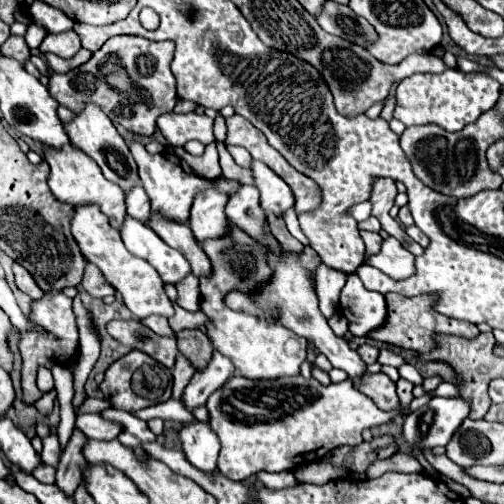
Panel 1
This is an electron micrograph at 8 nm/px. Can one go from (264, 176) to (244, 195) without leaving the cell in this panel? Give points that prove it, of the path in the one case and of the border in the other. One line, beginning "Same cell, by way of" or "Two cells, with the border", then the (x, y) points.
Two cells, with the border (255, 185), (257, 187), (258, 195), (260, 197), (259, 202), (261, 208), (267, 214)

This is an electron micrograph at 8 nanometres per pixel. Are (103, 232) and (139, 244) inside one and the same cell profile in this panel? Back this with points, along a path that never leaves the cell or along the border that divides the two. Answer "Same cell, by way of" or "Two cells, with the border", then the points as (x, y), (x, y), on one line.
Two cells, with the border (120, 229), (121, 238), (127, 250), (149, 262), (157, 270), (164, 283)

